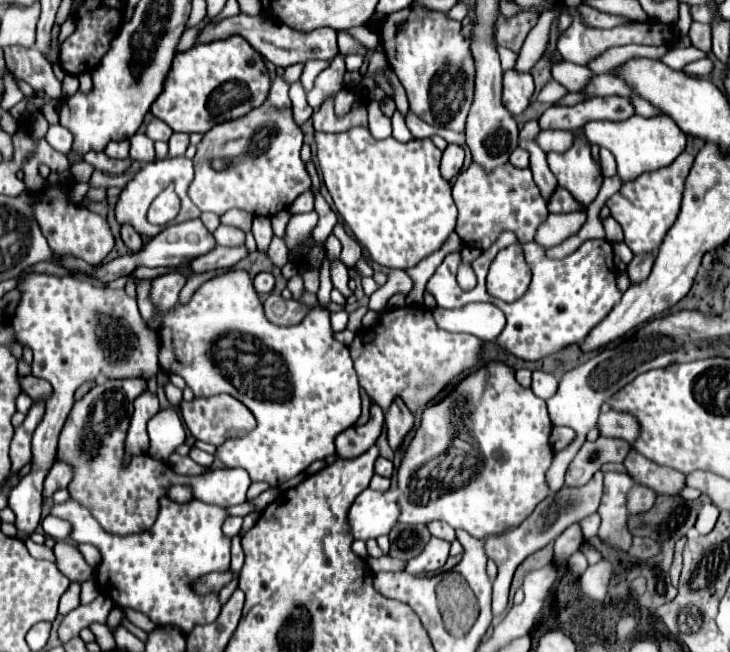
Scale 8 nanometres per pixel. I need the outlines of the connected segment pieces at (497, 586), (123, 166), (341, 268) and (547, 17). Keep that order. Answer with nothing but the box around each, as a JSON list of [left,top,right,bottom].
[[484,472,604,618],[84,152,130,174],[332,260,353,298],[512,12,556,72]]

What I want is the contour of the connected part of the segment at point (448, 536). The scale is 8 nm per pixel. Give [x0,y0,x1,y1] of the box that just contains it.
[428,522,456,542]

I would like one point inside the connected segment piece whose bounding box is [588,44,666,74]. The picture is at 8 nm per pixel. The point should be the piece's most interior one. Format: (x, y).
(614, 57)

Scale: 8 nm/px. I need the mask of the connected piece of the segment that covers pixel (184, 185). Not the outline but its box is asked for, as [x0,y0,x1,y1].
[116,156,200,238]

